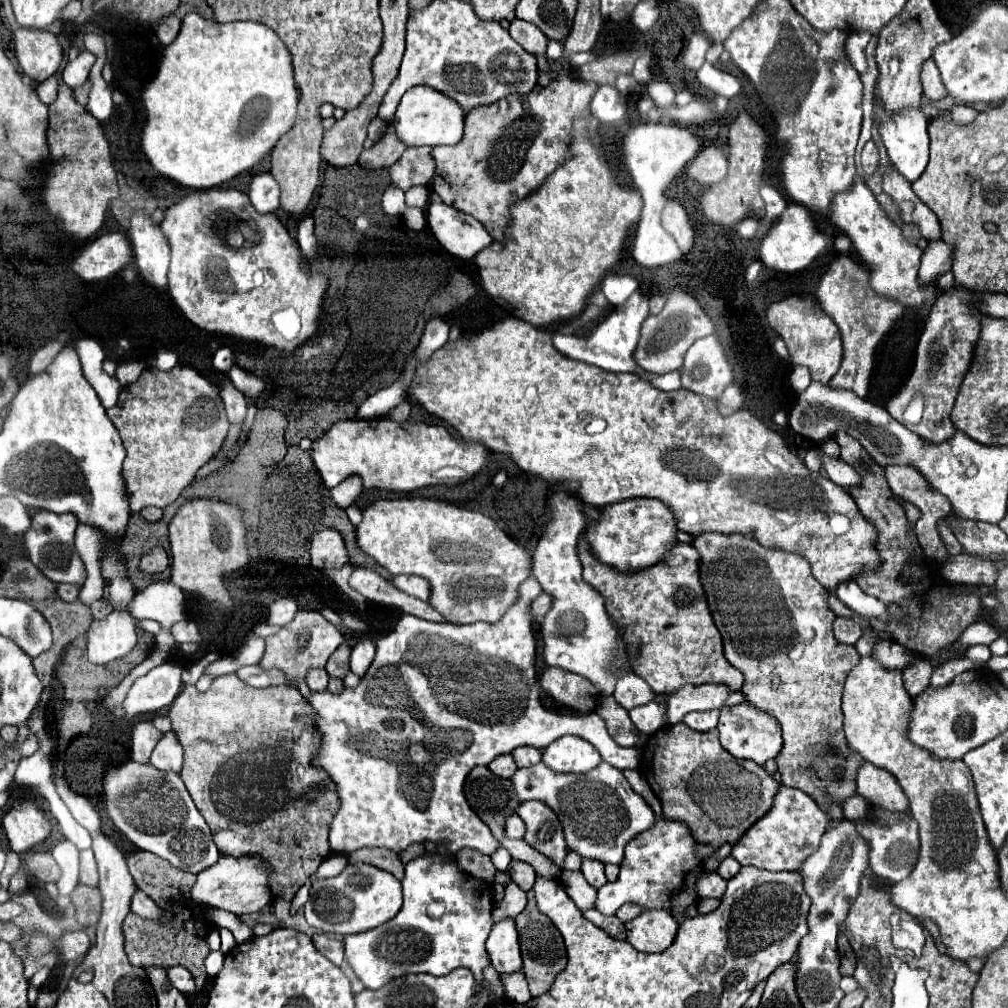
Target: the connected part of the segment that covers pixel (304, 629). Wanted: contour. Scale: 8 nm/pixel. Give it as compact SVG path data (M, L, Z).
M299 610L295 614L293 622L283 626L273 636L265 638L265 642L267 642L267 650L265 650L265 656L261 660L263 668L283 670L289 678L289 684L297 684L297 682L305 680L311 690L325 690L327 680L329 680L327 670L325 668L311 668L311 666L325 666L329 656L345 642L345 636L339 632L339 628L335 628L331 622L327 622L319 612Z

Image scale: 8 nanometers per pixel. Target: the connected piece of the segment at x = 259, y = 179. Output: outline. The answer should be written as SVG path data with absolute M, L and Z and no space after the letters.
M269 172L257 174L249 186L249 198L257 212L267 214L279 208L279 186Z

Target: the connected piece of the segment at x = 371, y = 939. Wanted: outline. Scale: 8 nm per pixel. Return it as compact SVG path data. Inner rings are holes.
M439 846L439 852L435 856L427 854L427 856L411 860L405 866L403 906L393 920L381 924L379 928L345 936L345 960L349 962L349 966L357 974L357 978L363 982L363 986L371 988L371 990L377 990L377 988L385 986L387 982L391 982L393 978L399 978L405 974L427 972L433 976L445 976L459 966L469 968L475 974L476 980L481 982L483 968L491 964L487 958L487 950L485 950L485 940L493 926L491 910L493 910L491 886L475 876L461 872L457 868L453 856L449 856Z

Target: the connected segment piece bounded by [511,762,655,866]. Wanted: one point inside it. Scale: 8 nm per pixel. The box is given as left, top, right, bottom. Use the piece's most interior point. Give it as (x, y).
(599, 811)

